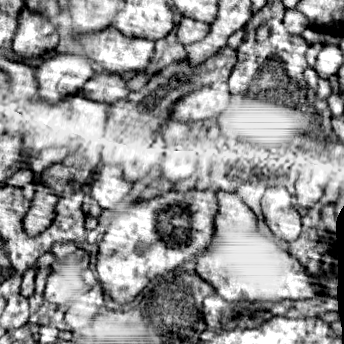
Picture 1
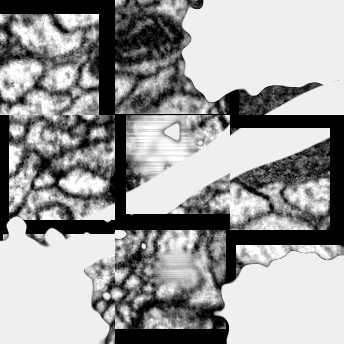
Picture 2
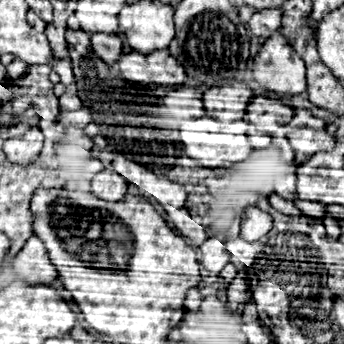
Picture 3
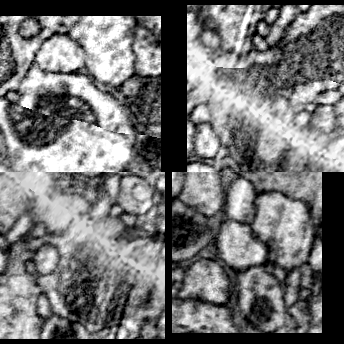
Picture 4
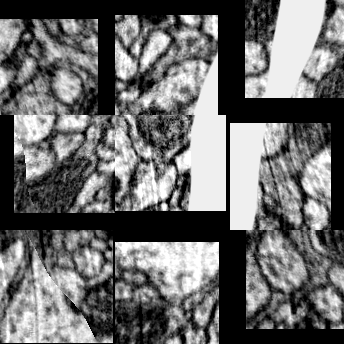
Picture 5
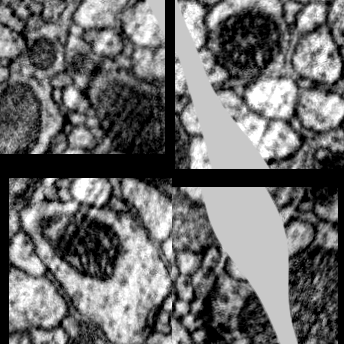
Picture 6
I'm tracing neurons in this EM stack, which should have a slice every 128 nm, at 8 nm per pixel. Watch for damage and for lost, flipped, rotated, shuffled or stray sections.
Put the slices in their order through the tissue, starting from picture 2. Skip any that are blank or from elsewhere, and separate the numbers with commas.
2, 1, 4, 6, 3, 5

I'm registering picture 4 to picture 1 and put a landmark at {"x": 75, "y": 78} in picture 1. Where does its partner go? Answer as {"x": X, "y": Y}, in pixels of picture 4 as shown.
{"x": 233, "y": 238}

